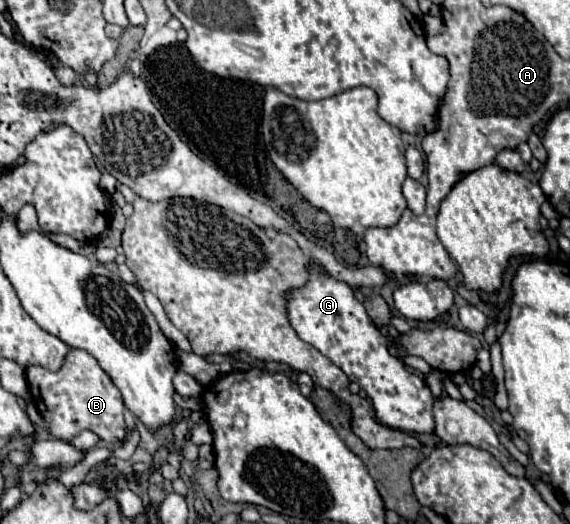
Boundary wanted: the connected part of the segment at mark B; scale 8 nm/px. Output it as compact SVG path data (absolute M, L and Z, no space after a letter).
M72 348L60 372L48 372L42 366L30 366L26 368L26 378L32 402L56 438L70 442L82 430L96 432L108 444L116 444L126 438L124 402L120 390L88 352Z

